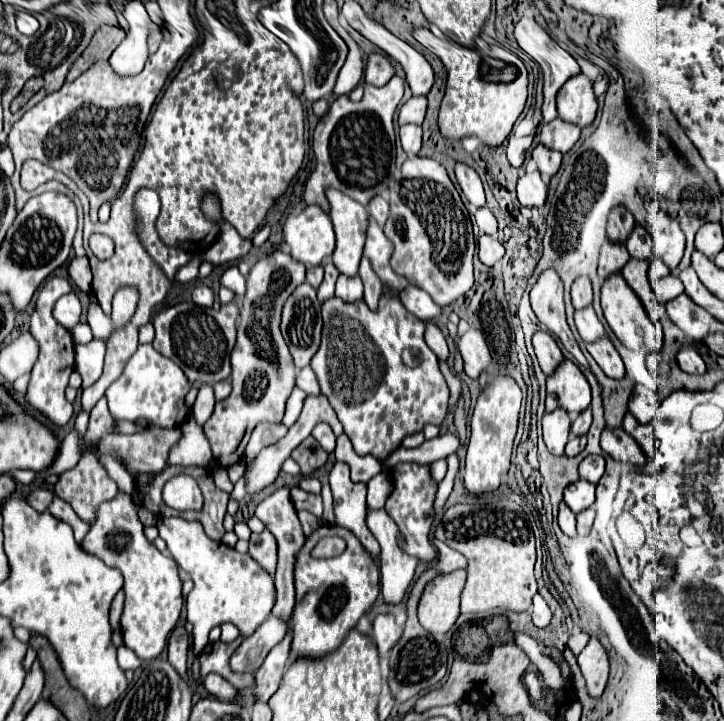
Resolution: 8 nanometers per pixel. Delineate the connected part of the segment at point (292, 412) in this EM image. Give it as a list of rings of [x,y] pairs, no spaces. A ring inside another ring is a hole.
[[[295,385],[293,393],[291,393],[289,399],[287,399],[287,411],[285,411],[285,417],[283,417],[283,423],[285,423],[287,427],[291,427],[291,425],[297,421],[301,409],[303,409],[303,401],[305,401],[305,397],[307,397],[307,395]]]

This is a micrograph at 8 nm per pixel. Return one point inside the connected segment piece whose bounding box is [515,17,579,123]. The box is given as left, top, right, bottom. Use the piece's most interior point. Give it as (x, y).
(557, 65)

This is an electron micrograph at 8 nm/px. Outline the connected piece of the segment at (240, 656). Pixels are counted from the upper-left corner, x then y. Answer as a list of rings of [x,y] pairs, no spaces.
[[[273,615],[265,619],[265,623],[261,623],[257,631],[251,637],[243,639],[239,649],[233,651],[229,659],[229,667],[235,673],[255,673],[255,669],[261,667],[261,663],[265,661],[267,653],[277,645],[277,641],[285,637],[287,633],[285,627],[287,625]]]

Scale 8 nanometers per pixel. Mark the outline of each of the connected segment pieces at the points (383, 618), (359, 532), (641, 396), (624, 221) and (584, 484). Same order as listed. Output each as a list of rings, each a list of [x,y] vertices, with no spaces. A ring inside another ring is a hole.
[[[379,613],[375,619],[373,619],[373,631],[371,635],[375,637],[375,643],[379,647],[379,653],[381,657],[385,659],[389,649],[399,641],[403,629],[395,623],[395,617],[389,615],[389,613]]]
[[[337,461],[329,475],[329,485],[333,491],[333,509],[335,509],[335,523],[353,531],[361,545],[377,559],[379,557],[379,543],[369,533],[365,523],[365,483],[353,483],[349,479],[349,465]]]
[[[635,385],[631,401],[629,401],[629,411],[635,415],[639,423],[651,423],[657,409],[659,409],[659,395],[645,385]]]
[[[615,207],[609,215],[609,225],[607,225],[607,237],[613,243],[625,243],[629,233],[635,227],[633,215],[625,207]]]
[[[579,479],[573,485],[569,485],[569,489],[565,489],[565,503],[573,513],[591,507],[593,501],[595,501],[595,487],[585,479]]]

